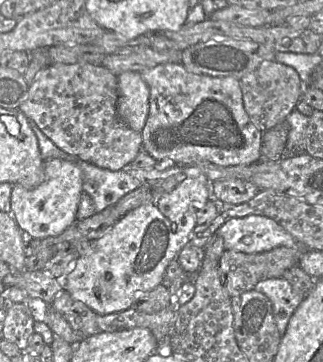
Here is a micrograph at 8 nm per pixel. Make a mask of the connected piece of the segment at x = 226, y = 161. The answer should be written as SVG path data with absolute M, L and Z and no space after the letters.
M180 62L159 64L153 68L141 71L140 74L150 89L149 114L141 130L142 149L149 153L158 163L174 162L179 165L191 165L199 161L208 161L220 166L236 166L250 165L260 160L263 132L253 124L245 111L240 79L232 76L220 77L193 73L188 71Z

